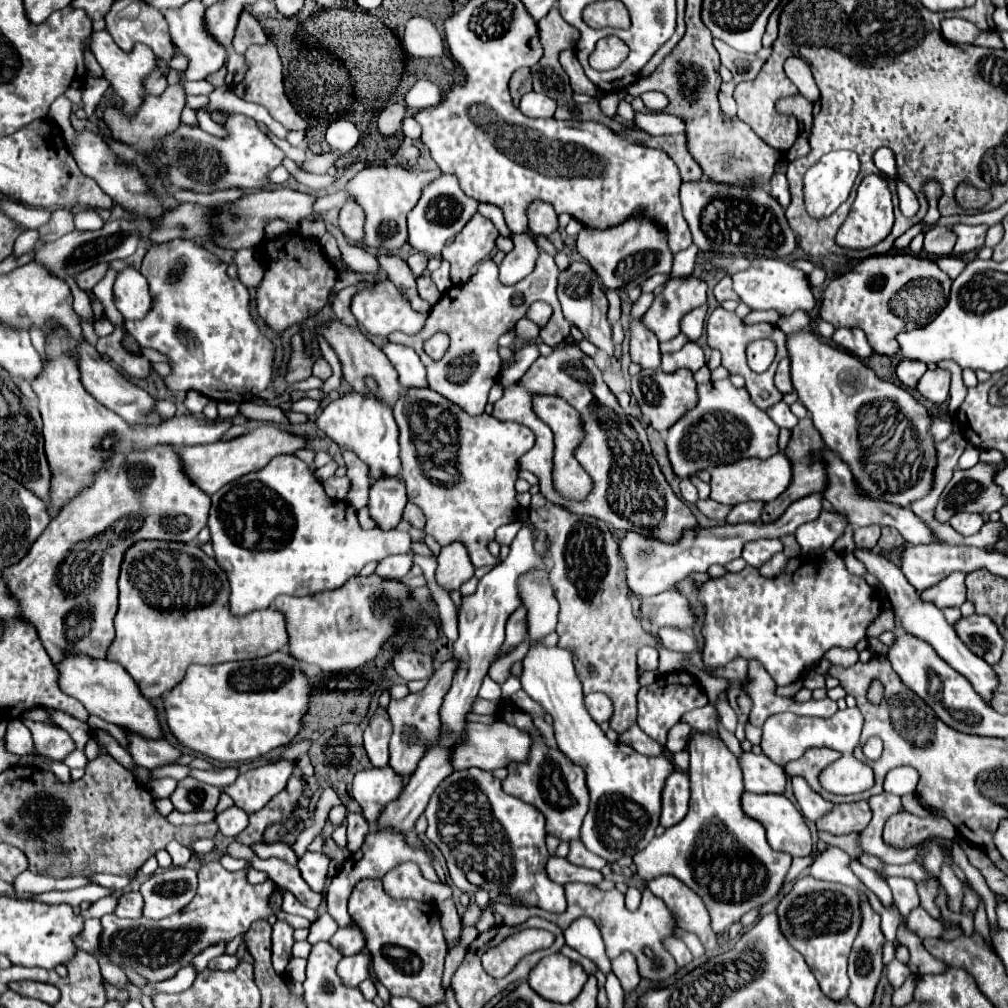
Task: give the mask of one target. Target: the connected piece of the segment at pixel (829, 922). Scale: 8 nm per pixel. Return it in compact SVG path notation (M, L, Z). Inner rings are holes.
M806 875L798 879L788 895L780 901L776 913L780 919L780 931L788 939L788 943L802 953L814 977L820 983L820 989L832 1001L840 1001L846 997L850 987L850 979L846 975L846 963L858 935L862 923L862 911L858 893L852 887L840 883L828 883Z

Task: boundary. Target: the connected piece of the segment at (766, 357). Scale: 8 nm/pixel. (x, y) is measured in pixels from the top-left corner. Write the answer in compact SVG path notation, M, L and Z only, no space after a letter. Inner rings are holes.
M769 339L750 343L746 349L748 367L756 373L764 373L776 355L776 345Z

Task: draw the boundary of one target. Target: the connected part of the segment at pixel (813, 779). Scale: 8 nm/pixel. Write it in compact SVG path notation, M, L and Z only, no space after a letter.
M812 747L812 749L808 749L800 759L786 763L784 769L786 769L788 775L802 775L802 777L806 777L806 781L810 781L810 785L814 787L814 791L823 797L823 788L820 786L818 777L820 777L820 773L822 773L830 763L834 763L838 757L840 757L840 753L834 751L834 749Z

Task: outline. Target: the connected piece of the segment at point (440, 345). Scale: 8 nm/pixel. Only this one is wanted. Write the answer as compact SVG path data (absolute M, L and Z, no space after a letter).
M436 333L434 337L430 337L426 343L424 343L424 349L426 349L426 353L432 357L432 359L440 359L444 353L446 353L446 349L448 349L448 337L444 335L444 333Z

